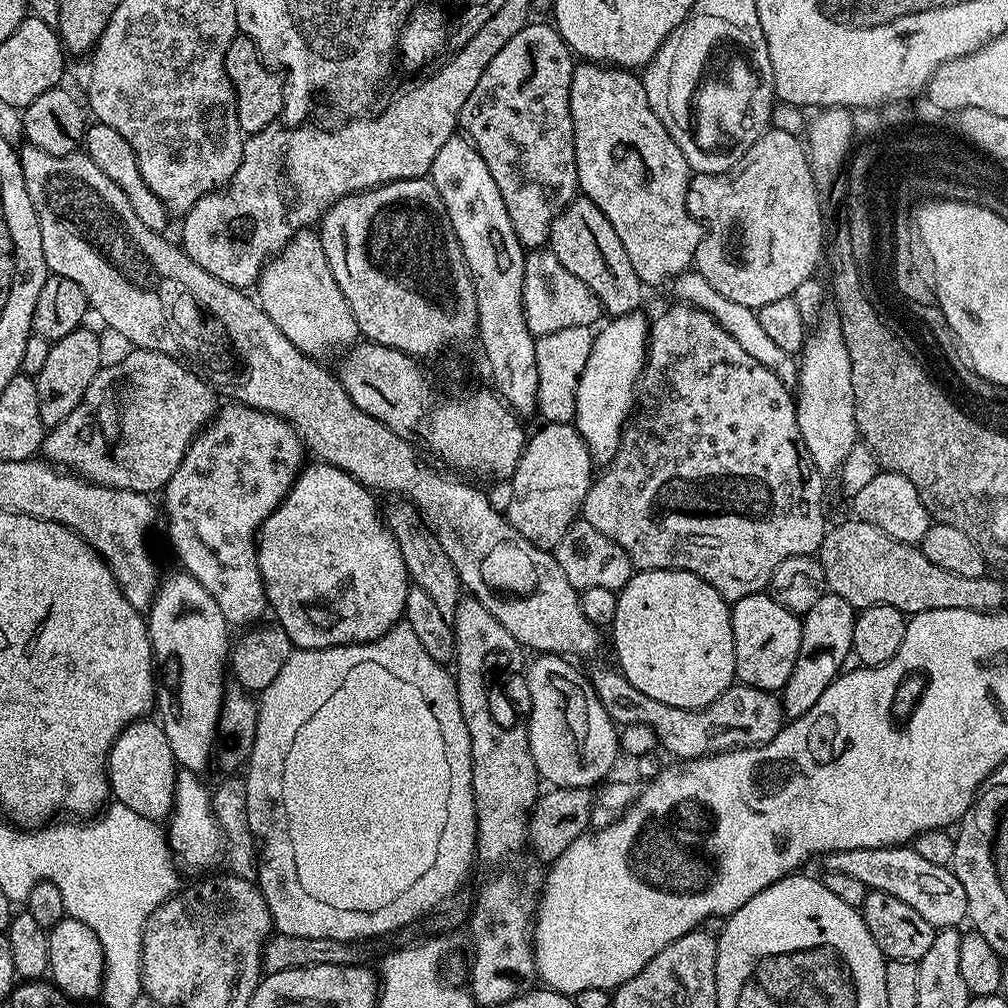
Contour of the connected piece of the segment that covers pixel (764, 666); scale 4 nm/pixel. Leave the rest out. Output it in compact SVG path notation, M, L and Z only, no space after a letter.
M767 591L758 594L750 594L746 598L735 601L731 605L732 610L732 629L734 630L734 654L736 655L736 680L741 684L749 684L755 688L761 688L767 692L779 693L781 688L786 686L786 682L790 678L790 674L794 670L794 662L798 662L798 646L802 646L802 626L800 625L801 617L797 613L792 612L786 606L779 604L775 598Z

